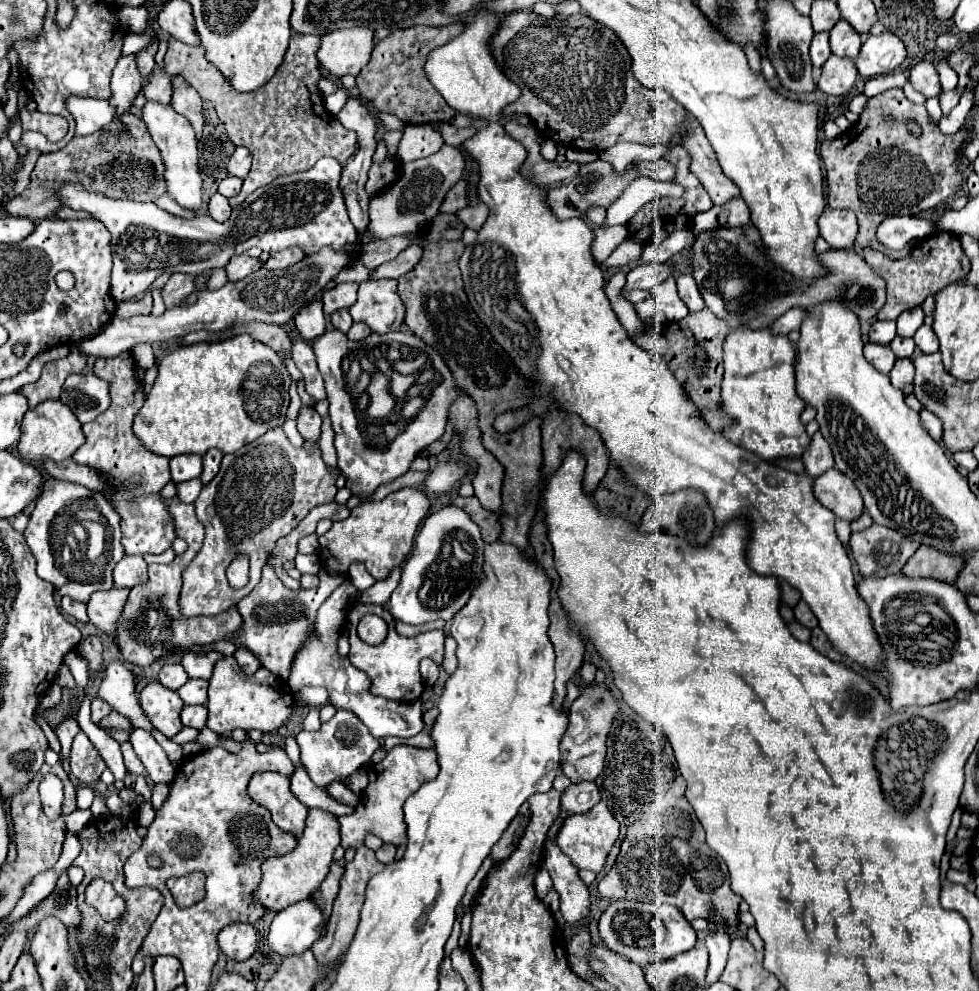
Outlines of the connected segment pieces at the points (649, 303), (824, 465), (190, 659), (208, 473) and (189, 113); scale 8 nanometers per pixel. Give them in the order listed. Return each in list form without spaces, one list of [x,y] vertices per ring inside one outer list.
[[[648,297],[646,301],[642,301],[642,303],[636,303],[634,305],[634,309],[636,309],[636,315],[640,317],[640,321],[646,321],[648,317],[652,317],[654,315],[654,299],[652,297]]]
[[[814,433],[812,437],[812,445],[810,445],[810,451],[802,457],[804,461],[804,467],[806,467],[806,473],[810,477],[818,477],[822,475],[826,469],[830,469],[834,465],[834,457],[832,457],[832,451],[830,451],[830,445],[826,443],[826,439],[822,437],[822,433]]]
[[[218,651],[186,653],[184,659],[182,659],[182,665],[184,665],[186,673],[192,679],[210,679],[212,677],[212,669],[214,669],[218,659],[222,659],[222,653],[218,653]]]
[[[210,449],[206,455],[204,455],[204,469],[202,469],[202,475],[200,475],[200,481],[202,483],[210,483],[214,479],[214,475],[218,473],[220,469],[220,461],[222,461],[222,451],[218,449]]]
[[[186,81],[178,83],[178,91],[174,91],[174,99],[172,99],[172,109],[190,121],[190,125],[196,131],[196,139],[200,139],[202,137],[202,123],[204,123],[202,99]]]

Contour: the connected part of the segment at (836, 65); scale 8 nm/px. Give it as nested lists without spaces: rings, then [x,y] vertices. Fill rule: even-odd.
[[[832,55],[822,67],[818,87],[828,95],[846,95],[854,87],[856,75],[858,71],[852,59],[842,59]]]

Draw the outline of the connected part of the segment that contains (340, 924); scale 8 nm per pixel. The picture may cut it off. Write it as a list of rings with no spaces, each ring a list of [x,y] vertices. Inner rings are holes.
[[[360,847],[356,851],[354,859],[350,863],[346,863],[346,871],[344,871],[344,877],[340,881],[340,893],[334,901],[334,911],[332,911],[332,917],[330,917],[330,923],[328,923],[328,935],[318,939],[312,947],[312,951],[314,951],[314,955],[320,963],[334,963],[334,959],[340,959],[344,955],[346,947],[352,943],[354,931],[356,931],[358,921],[360,921],[360,909],[362,909],[362,903],[364,903],[366,885],[382,869],[384,869],[384,865],[376,859],[374,851],[370,851],[368,847]]]

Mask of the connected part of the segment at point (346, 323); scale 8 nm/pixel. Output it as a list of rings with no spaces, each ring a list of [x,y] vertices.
[[[340,309],[340,311],[336,311],[336,313],[332,313],[332,325],[336,327],[336,329],[340,329],[342,333],[346,333],[350,327],[352,327],[352,317],[350,317],[350,313],[348,313],[348,309]]]

